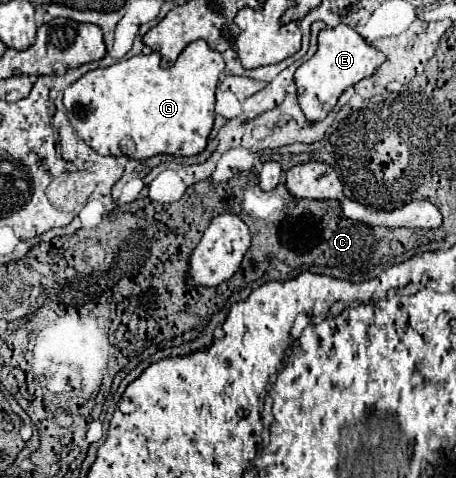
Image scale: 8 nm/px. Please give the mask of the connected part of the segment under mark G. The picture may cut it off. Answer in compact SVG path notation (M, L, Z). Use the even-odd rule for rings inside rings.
M198 39L190 43L168 69L160 65L158 53L150 53L122 59L106 69L88 71L64 91L64 107L68 109L70 125L98 155L126 155L130 159L150 159L158 153L196 155L206 149L208 135L212 131L214 91L222 71L222 53L210 49L206 41Z

